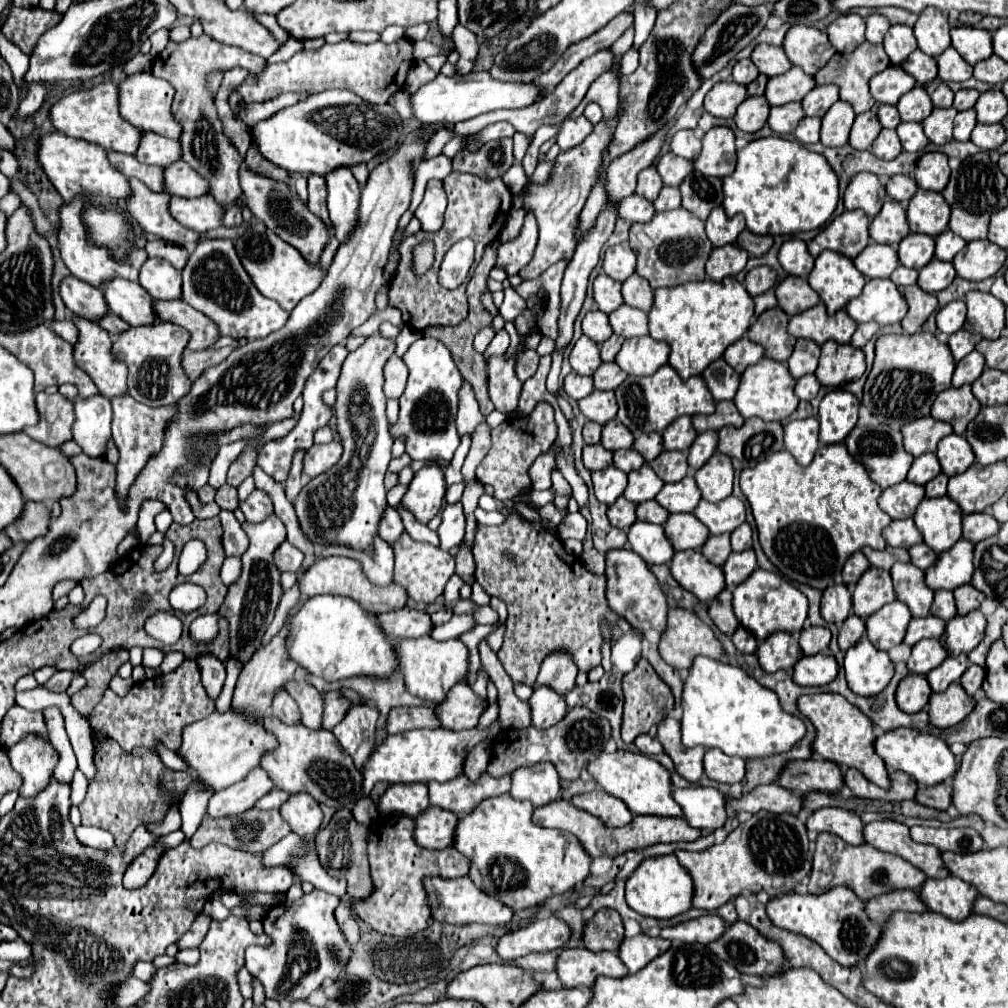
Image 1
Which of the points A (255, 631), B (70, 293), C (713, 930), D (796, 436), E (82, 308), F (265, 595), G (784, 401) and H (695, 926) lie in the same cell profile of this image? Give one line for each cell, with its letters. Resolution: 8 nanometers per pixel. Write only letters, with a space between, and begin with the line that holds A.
A F
B E
C H
D
G

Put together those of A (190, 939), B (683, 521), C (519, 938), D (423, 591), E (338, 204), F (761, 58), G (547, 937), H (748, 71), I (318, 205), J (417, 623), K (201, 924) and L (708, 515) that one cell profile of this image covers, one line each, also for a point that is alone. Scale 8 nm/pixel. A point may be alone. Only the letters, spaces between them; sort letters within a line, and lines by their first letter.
A K
B
C G
D
E
F
H
I
J
L

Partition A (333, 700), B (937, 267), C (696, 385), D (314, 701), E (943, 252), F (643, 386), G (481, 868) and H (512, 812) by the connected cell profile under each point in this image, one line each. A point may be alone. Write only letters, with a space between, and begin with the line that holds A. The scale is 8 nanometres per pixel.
A
B
C F
D
E
G H

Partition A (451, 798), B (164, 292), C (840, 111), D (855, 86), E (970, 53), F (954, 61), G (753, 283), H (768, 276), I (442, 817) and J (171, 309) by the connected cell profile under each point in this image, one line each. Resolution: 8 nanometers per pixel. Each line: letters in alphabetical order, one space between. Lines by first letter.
A
B
C
D
E
F
G H
I
J

